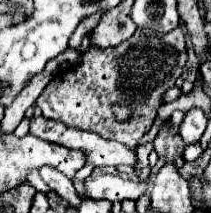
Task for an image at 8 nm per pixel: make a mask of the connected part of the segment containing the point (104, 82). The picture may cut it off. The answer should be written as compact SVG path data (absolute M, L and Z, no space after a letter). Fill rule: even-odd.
M141 28L135 30L129 40L117 46L99 48L91 44L83 52L81 62L65 72L59 72L47 84L35 104L43 110L45 118L61 120L65 126L95 132L103 138L117 140L127 148L137 150L139 138L153 126L157 110L163 104L163 96L171 86L175 86L185 62L187 50L181 28L167 34ZM115 106L131 108L133 118L117 122L117 118L113 118Z

